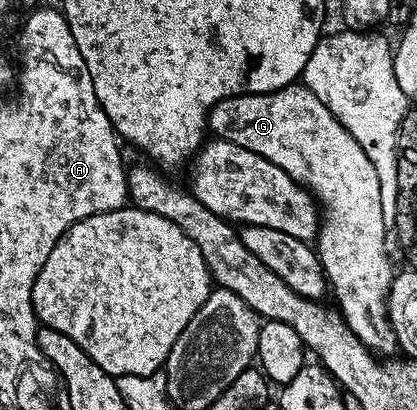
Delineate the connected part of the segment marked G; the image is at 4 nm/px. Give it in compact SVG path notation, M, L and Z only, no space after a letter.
M295 82L288 85L287 88L281 88L275 92L251 92L245 96L227 96L226 99L211 106L208 113L208 128L211 133L214 131L213 135L217 139L227 140L236 146L244 146L244 150L252 150L253 153L260 154L265 160L280 166L294 181L313 193L322 211L320 227L316 237L316 251L318 260L322 264L322 271L325 272L329 287L332 289L332 296L334 292L335 298L338 299L336 307L341 312L342 317L346 319L346 325L352 330L352 334L356 334L356 338L364 347L370 349L379 357L393 357L399 351L399 347L396 334L390 328L390 316L386 313L386 300L390 297L390 287L396 275L396 268L390 265L390 256L386 253L388 226L384 222L385 212L381 209L380 178L376 178L376 166L372 166L372 162L369 161L368 154L364 153L360 142L356 142L356 138L352 138L352 134L348 134L348 130L334 117L332 110L328 110L328 106L324 106L324 102L320 102L320 98L316 98L316 94L312 94L312 90L308 90L306 85L301 82Z

